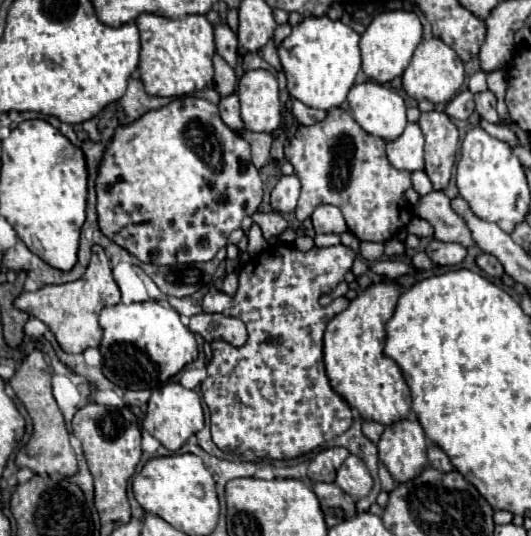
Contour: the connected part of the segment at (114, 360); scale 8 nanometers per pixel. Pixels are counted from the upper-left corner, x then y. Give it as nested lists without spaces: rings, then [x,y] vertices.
[[[161,301],[105,307],[99,315],[103,329],[103,375],[125,389],[161,389],[173,375],[199,355],[195,335],[181,323],[179,313]]]

